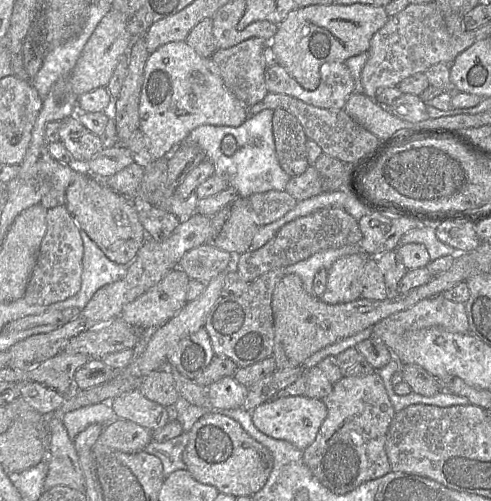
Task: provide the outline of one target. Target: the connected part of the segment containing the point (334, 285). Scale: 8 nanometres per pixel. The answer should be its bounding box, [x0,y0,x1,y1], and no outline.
[320,252,368,304]

